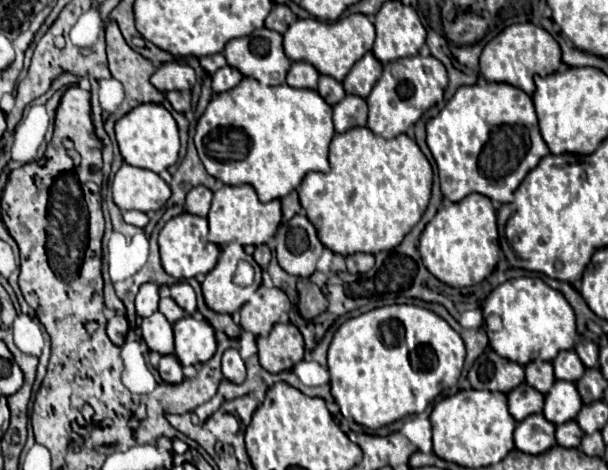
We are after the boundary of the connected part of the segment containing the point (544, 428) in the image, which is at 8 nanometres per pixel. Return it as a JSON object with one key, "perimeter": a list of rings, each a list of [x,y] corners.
{"perimeter":[[[532,414],[516,426],[514,444],[524,454],[542,454],[556,444],[554,424],[544,420],[542,414]]]}

